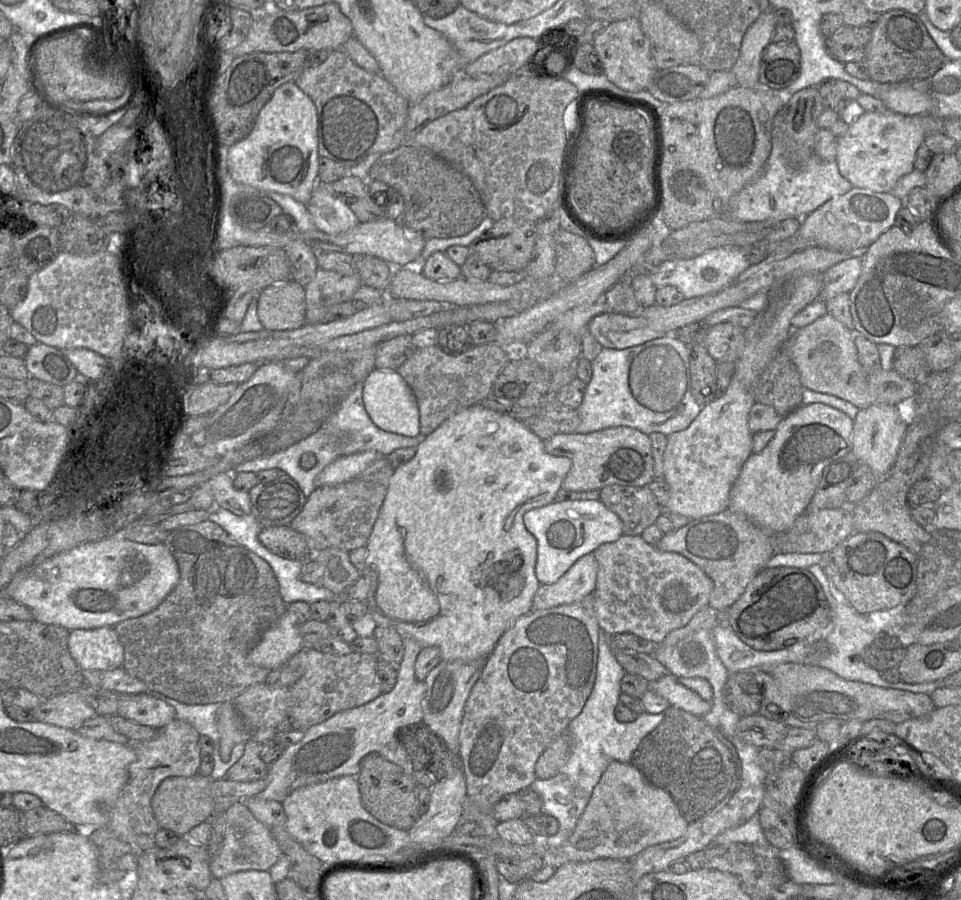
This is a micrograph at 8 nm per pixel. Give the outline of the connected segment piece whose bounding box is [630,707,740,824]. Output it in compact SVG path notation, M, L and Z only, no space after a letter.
M669 707L661 723L646 735L632 754L632 763L653 786L670 794L690 824L711 812L738 787L740 761L735 750L718 737L703 717Z

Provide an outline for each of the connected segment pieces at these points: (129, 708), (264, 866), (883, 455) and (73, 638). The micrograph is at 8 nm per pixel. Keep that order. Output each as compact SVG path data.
M150 693L119 695L116 715L154 729L161 729L176 718L172 706Z
M243 802L232 804L225 812L225 834L221 850L210 859L209 867L214 878L229 874L257 870L269 871L281 856L282 851L268 828L250 812Z
M873 404L857 412L853 423L851 451L859 462L870 467L877 481L892 471L906 428L906 423L894 404Z
M113 626L69 631L68 648L83 671L122 667L124 649Z

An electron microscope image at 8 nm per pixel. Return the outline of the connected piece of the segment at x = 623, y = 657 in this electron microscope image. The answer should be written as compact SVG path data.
M630 649L612 650L626 673L640 675L653 683L668 672L666 667L652 654L638 653Z

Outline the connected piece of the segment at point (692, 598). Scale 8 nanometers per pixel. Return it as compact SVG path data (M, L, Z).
M623 534L616 541L601 544L593 553L598 564L596 587L593 591L594 607L600 629L609 635L614 633L633 633L641 638L661 644L669 632L686 625L695 613L708 605L709 597L713 590L711 578L685 556L676 552L662 551L656 545L646 542L641 535Z

